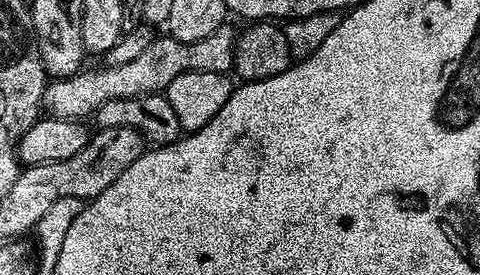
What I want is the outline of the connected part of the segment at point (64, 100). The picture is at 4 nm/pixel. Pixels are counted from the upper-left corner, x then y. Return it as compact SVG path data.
M226 23L214 31L214 35L206 35L206 39L198 39L198 43L182 43L167 35L157 36L135 59L121 65L107 64L104 69L85 68L67 79L52 79L44 88L42 109L47 116L58 119L79 121L91 118L106 103L114 99L130 99L145 97L151 93L163 94L178 79L178 75L190 71L206 71L207 73L227 74L233 68L235 59L235 43L237 30Z

